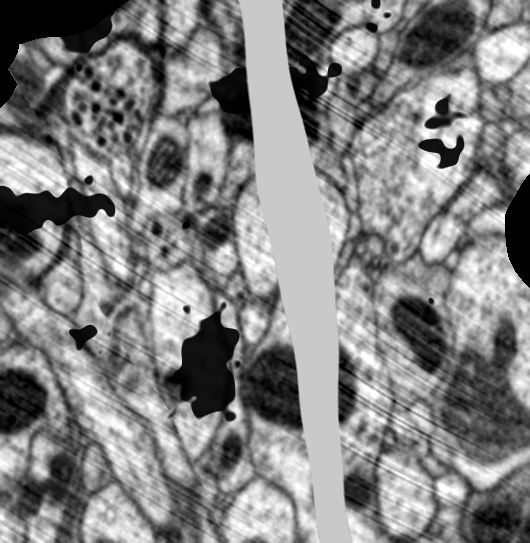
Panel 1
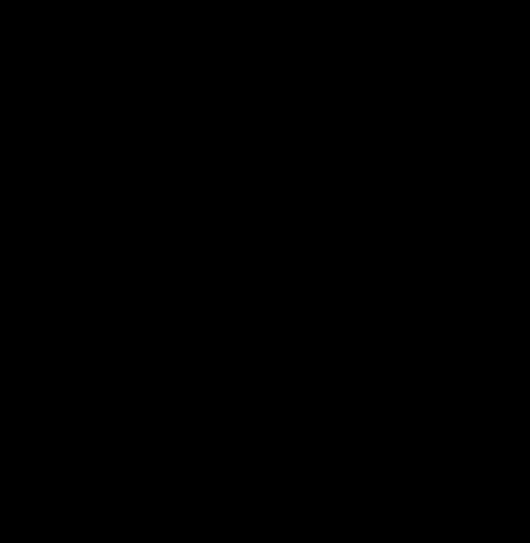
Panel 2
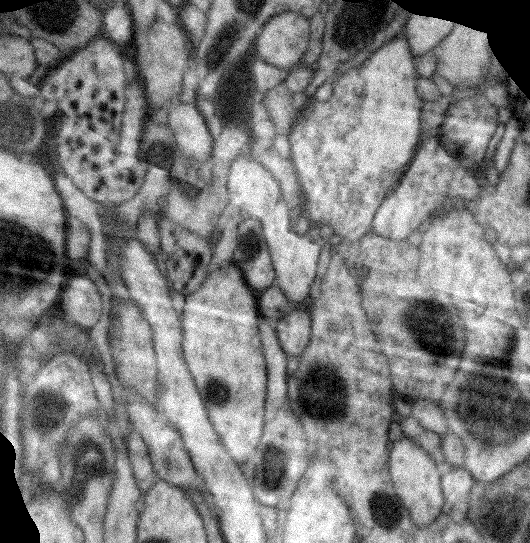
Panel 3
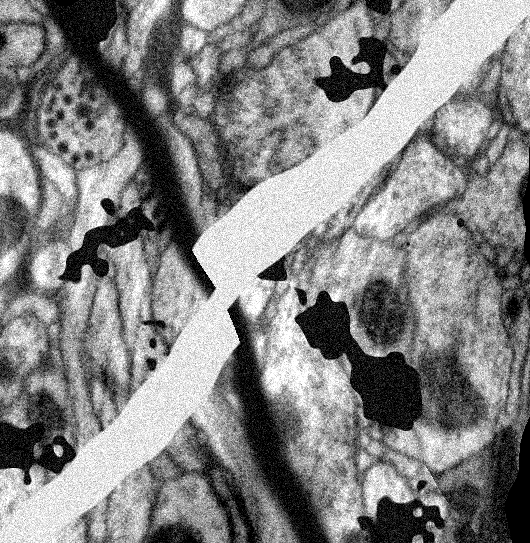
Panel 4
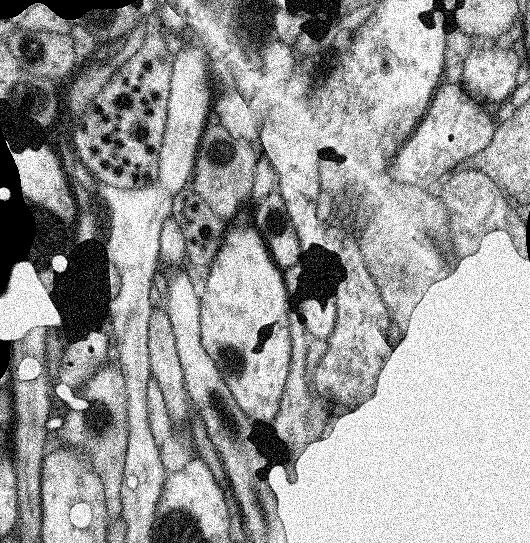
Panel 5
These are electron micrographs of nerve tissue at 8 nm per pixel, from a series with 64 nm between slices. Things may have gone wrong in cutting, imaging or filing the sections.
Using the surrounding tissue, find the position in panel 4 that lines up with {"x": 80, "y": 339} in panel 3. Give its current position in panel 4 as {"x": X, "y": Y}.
{"x": 40, "y": 302}

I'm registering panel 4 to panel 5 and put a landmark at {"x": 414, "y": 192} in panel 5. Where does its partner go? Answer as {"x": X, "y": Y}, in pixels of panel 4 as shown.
{"x": 380, "y": 244}

